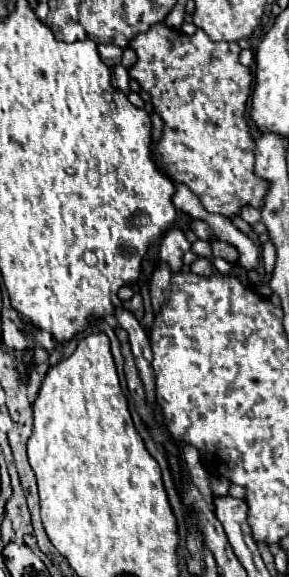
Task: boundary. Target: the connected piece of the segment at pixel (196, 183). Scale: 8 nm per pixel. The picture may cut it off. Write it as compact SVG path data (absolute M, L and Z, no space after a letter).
M157 23L149 31L139 33L129 47L137 53L137 63L129 69L129 75L151 95L155 113L159 113L165 121L163 137L155 147L165 173L173 181L185 183L209 213L233 219L239 217L241 207L245 205L261 209L269 183L255 175L255 141L247 121L247 101L253 87L253 75L249 67L239 63L241 47L237 43L211 41L203 29L197 29L193 35L185 35L165 23Z

